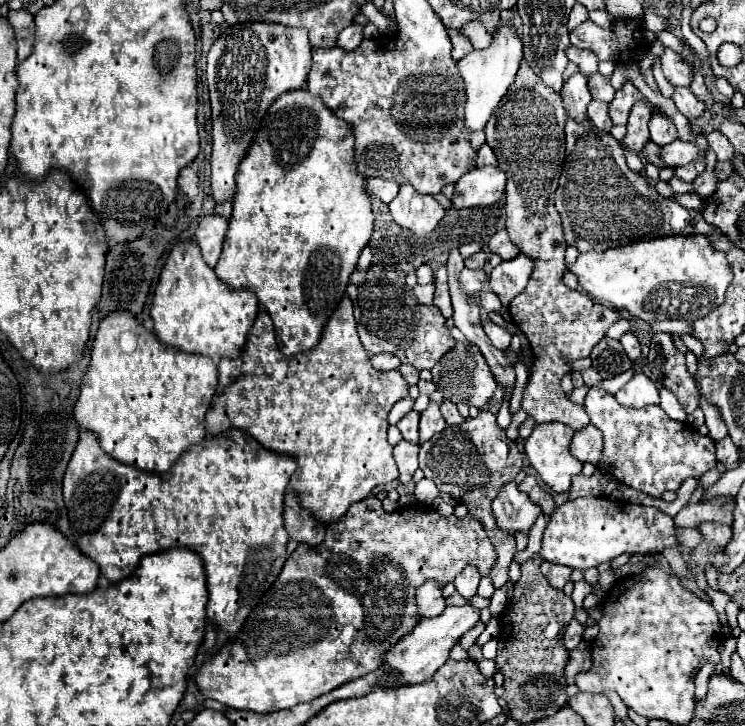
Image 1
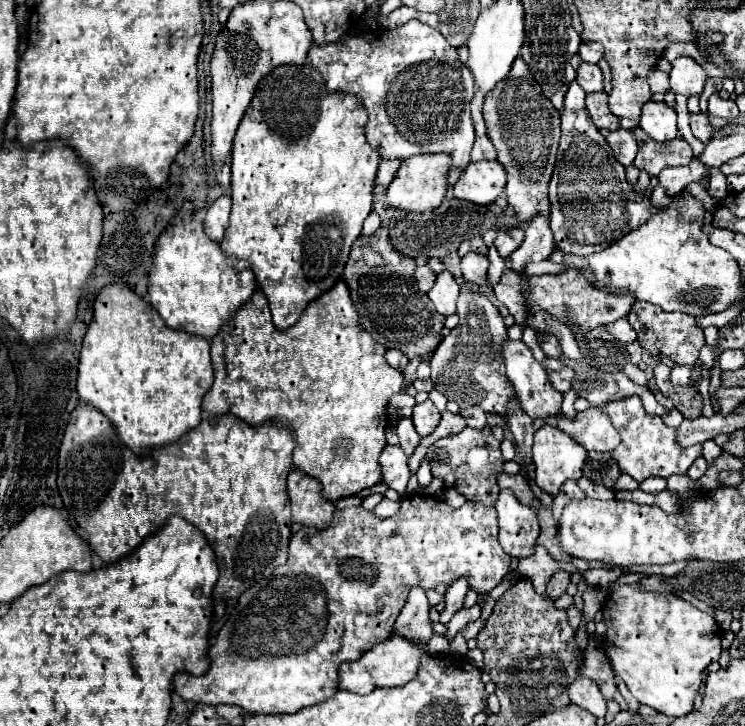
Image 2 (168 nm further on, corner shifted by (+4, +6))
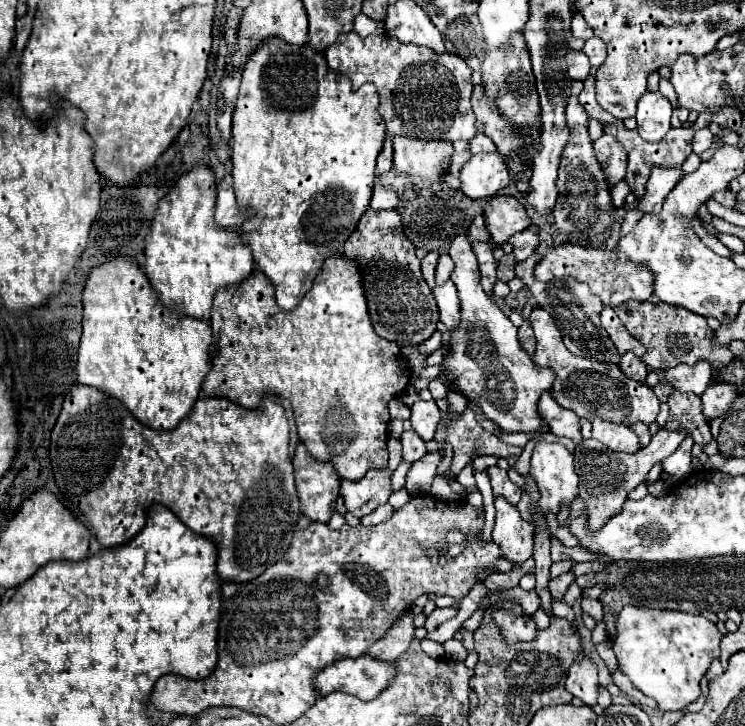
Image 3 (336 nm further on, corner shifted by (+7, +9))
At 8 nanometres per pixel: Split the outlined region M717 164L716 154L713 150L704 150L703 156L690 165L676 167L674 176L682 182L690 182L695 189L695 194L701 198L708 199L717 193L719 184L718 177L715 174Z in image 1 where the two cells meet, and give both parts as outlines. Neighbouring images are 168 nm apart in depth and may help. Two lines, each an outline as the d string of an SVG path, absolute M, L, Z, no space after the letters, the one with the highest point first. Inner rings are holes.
M707 148L703 152L703 156L705 159L705 169L691 184L695 189L695 194L698 194L701 198L708 199L717 193L719 184L718 177L715 174L717 159L715 152Z
M704 156L697 159L695 163L690 163L690 165L676 167L674 170L674 176L679 178L682 182L694 182L694 179L697 178L699 174L705 169L705 159Z

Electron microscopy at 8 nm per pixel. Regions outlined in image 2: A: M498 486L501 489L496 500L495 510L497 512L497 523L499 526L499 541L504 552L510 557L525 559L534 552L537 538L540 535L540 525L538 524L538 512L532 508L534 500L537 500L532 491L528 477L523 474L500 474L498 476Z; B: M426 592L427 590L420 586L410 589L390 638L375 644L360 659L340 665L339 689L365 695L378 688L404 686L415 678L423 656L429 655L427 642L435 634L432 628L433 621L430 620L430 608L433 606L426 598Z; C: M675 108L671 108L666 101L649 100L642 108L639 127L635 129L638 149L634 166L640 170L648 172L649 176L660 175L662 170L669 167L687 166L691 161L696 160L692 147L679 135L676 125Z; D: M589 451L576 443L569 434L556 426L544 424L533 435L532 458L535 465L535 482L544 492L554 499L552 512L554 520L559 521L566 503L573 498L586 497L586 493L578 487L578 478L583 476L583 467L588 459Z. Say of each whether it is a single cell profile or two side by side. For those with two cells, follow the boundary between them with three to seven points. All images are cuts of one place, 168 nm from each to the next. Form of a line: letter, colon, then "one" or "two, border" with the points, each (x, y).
A: two, border (501, 489), (509, 489), (522, 503), (531, 505)
B: two, border (394, 633), (403, 635), (414, 642), (426, 643)
C: two, border (639, 127), (652, 139), (659, 142), (667, 141), (679, 135)
D: two, border (576, 481), (569, 478), (553, 497)

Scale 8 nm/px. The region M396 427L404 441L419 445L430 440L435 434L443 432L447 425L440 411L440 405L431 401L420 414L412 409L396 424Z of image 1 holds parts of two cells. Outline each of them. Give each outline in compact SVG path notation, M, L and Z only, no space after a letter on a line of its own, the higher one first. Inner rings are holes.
M430 402L429 406L420 413L419 418L419 442L427 442L435 434L443 432L447 425L440 411L440 405Z
M411 410L396 424L397 430L401 433L402 438L406 442L419 445L419 412Z

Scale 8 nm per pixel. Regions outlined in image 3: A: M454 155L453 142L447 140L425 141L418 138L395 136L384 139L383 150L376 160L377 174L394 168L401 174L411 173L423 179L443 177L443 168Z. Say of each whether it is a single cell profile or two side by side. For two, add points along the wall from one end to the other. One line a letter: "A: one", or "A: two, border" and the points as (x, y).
A: two, border (392, 138), (393, 153), (393, 167)

